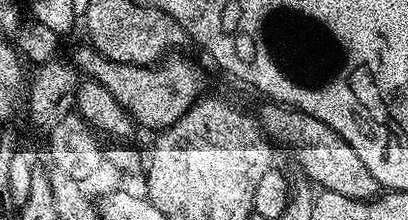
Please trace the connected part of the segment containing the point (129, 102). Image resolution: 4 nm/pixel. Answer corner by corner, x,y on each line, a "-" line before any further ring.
85,46
77,50
74,67
87,79
102,82
102,86
106,86
106,90
110,90
110,94
118,98
120,105
135,118
141,129
163,130
178,122
178,118
182,118
182,114
186,114
186,110
190,110
190,106
206,92
203,70
195,68
186,57
176,55
180,54
169,55
155,66
134,66
114,62
98,49

